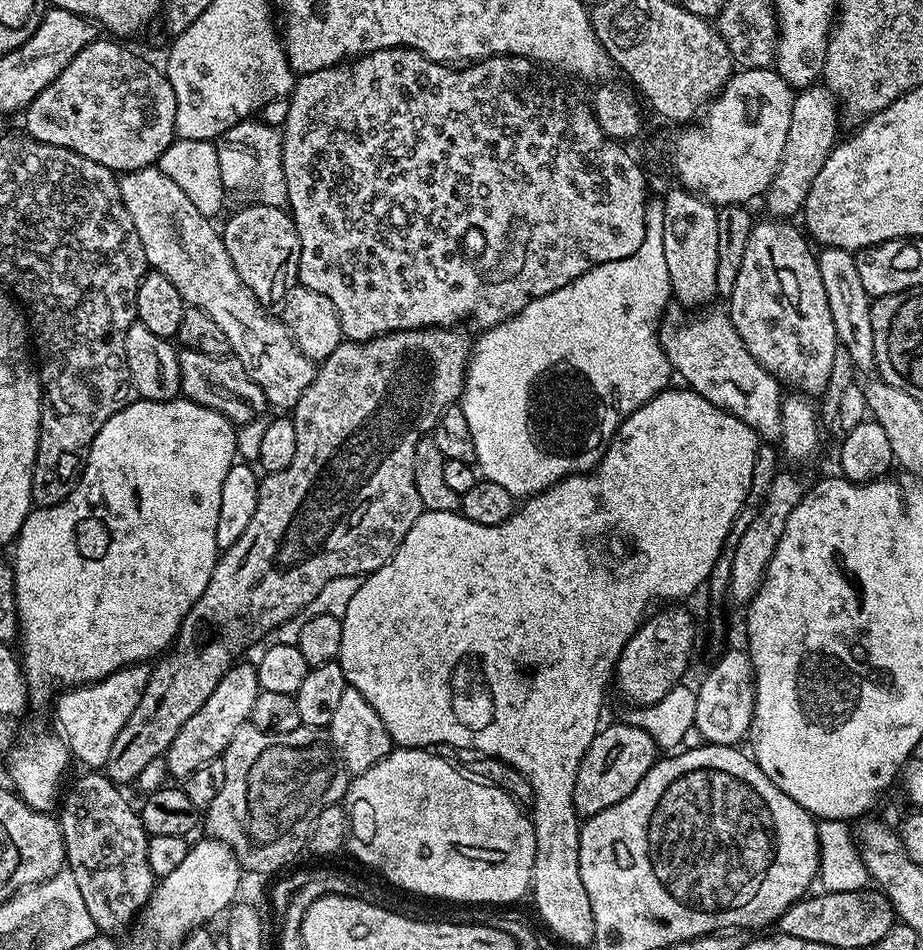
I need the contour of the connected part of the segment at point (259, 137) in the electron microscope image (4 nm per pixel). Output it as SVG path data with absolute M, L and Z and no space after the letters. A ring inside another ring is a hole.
M248 120L236 125L230 131L224 132L216 142L218 164L220 165L220 178L223 189L232 192L246 192L256 194L255 199L262 205L274 206L285 209L288 205L289 191L286 190L285 172L281 166L281 142L283 135L273 125L259 125L256 128L255 121Z

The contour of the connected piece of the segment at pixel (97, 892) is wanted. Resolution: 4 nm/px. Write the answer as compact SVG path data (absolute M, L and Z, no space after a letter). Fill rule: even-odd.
M90 770L82 773L82 775L70 788L65 791L65 794L61 797L58 813L58 823L60 826L60 833L63 836L65 861L68 867L69 875L72 880L78 886L79 893L82 894L82 900L86 903L86 908L90 913L90 918L94 922L97 931L104 934L117 934L116 932L124 929L125 930L137 919L140 911L143 911L152 893L155 891L156 877L150 870L149 859L146 855L148 849L148 834L141 824L140 815L137 809L122 796L123 792L117 785L113 784L112 780L109 779L104 773Z

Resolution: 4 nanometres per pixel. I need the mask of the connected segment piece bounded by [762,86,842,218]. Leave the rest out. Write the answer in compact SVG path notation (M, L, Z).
M824 86L801 88L793 95L790 110L790 130L786 133L786 147L782 149L782 158L778 162L778 170L768 187L762 203L768 207L767 215L772 218L792 218L804 207L810 194L810 186L814 186L814 178L818 178L818 170L826 166L826 158L838 143L836 127L841 127L842 117L838 111L836 97Z

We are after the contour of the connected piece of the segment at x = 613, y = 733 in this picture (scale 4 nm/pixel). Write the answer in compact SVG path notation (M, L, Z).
M621 722L601 727L594 742L586 750L578 766L578 778L574 782L574 806L581 817L587 818L622 802L646 778L658 759L656 739L636 724Z

